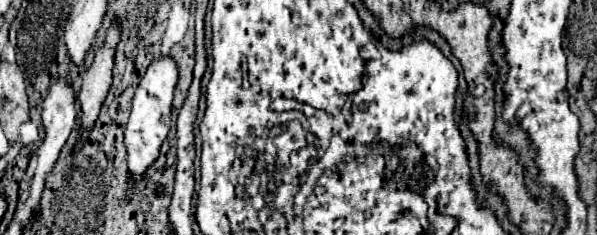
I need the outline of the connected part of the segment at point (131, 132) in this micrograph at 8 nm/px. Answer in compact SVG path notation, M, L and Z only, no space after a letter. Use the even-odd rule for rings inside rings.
M160 58L148 66L144 78L136 86L132 114L124 132L126 134L124 144L128 150L128 170L130 170L132 182L140 182L144 178L146 170L156 162L160 154L160 146L168 136L170 114L172 114L172 94L174 94L176 82L178 82L176 62L172 58Z

